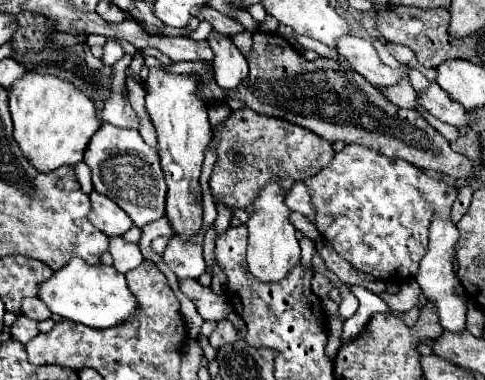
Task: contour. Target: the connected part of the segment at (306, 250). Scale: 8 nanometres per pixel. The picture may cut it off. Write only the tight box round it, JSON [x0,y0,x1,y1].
[301,238,315,266]

